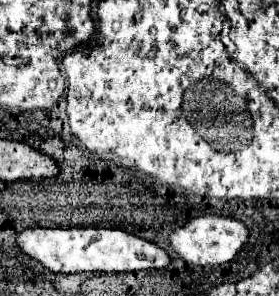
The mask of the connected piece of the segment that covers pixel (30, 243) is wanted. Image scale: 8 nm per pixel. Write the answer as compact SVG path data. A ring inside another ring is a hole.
M29 227L17 233L17 247L31 259L39 261L51 273L83 273L83 271L141 271L141 269L163 269L169 265L169 257L157 245L135 237L121 229L101 227Z

